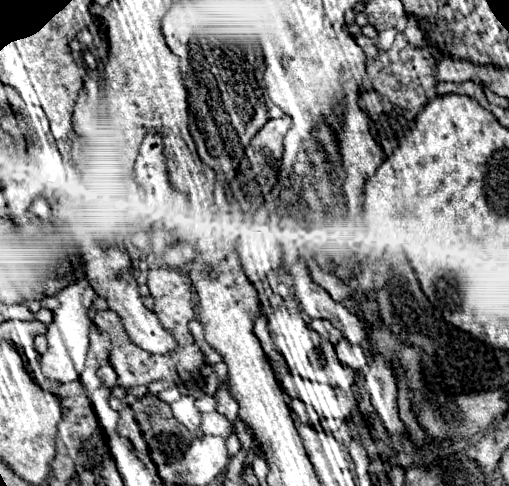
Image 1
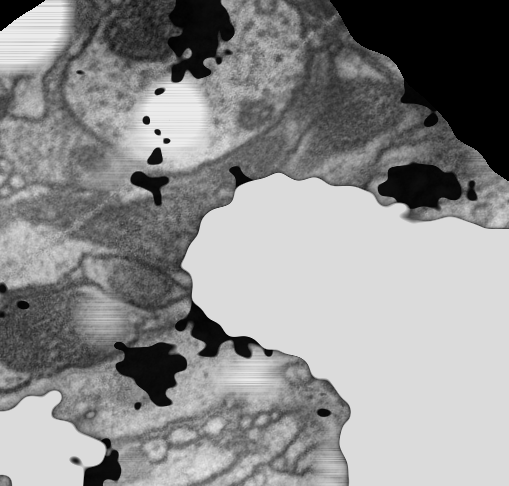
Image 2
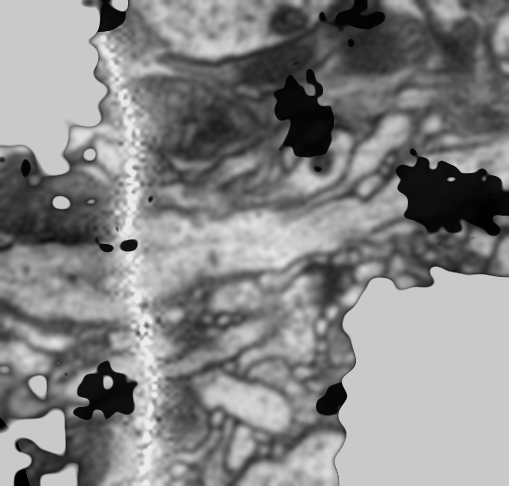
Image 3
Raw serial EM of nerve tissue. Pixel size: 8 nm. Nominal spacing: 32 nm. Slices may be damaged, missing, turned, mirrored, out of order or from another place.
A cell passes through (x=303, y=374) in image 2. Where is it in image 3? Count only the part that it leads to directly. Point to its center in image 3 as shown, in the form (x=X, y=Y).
(x=272, y=281)

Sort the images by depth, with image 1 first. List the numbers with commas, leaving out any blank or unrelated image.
1, 3, 2

